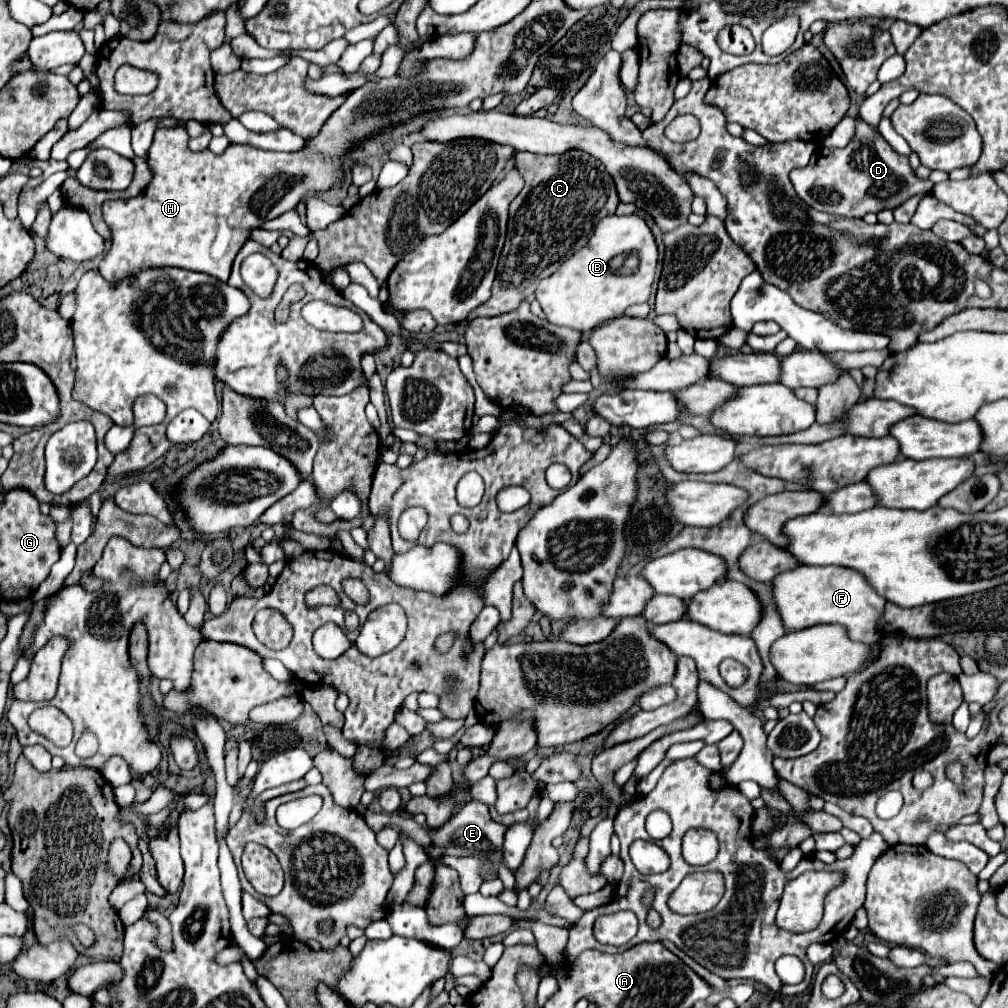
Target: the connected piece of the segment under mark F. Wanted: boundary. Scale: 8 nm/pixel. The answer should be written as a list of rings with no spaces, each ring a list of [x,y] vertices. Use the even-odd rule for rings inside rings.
[[[800,565],[798,569],[786,571],[772,581],[774,599],[780,609],[786,631],[800,631],[822,623],[838,623],[848,629],[848,635],[854,641],[874,645],[880,641],[878,621],[884,615],[886,599],[866,581],[862,573],[846,567],[808,567]]]

